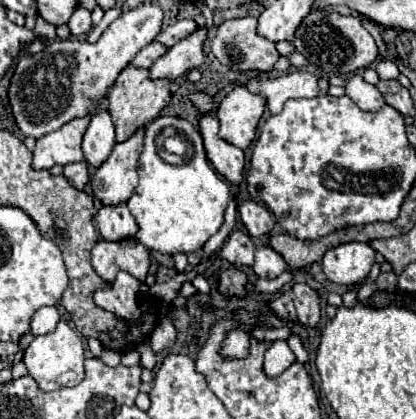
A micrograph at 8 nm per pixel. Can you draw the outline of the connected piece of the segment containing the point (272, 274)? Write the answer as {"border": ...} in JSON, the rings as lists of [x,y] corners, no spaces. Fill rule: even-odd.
{"border":[[[261,246],[255,250],[253,272],[259,278],[277,278],[285,270],[289,270],[289,266],[285,264],[283,256],[279,252],[275,252],[271,246]]]}

